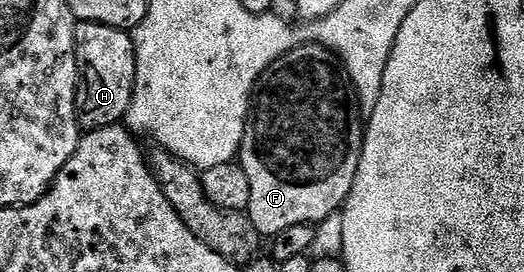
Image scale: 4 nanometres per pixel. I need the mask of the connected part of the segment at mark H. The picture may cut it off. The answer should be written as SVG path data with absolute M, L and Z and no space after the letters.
M77 22L77 121L82 131L118 125L128 115L135 92L137 60L132 33L98 22Z

